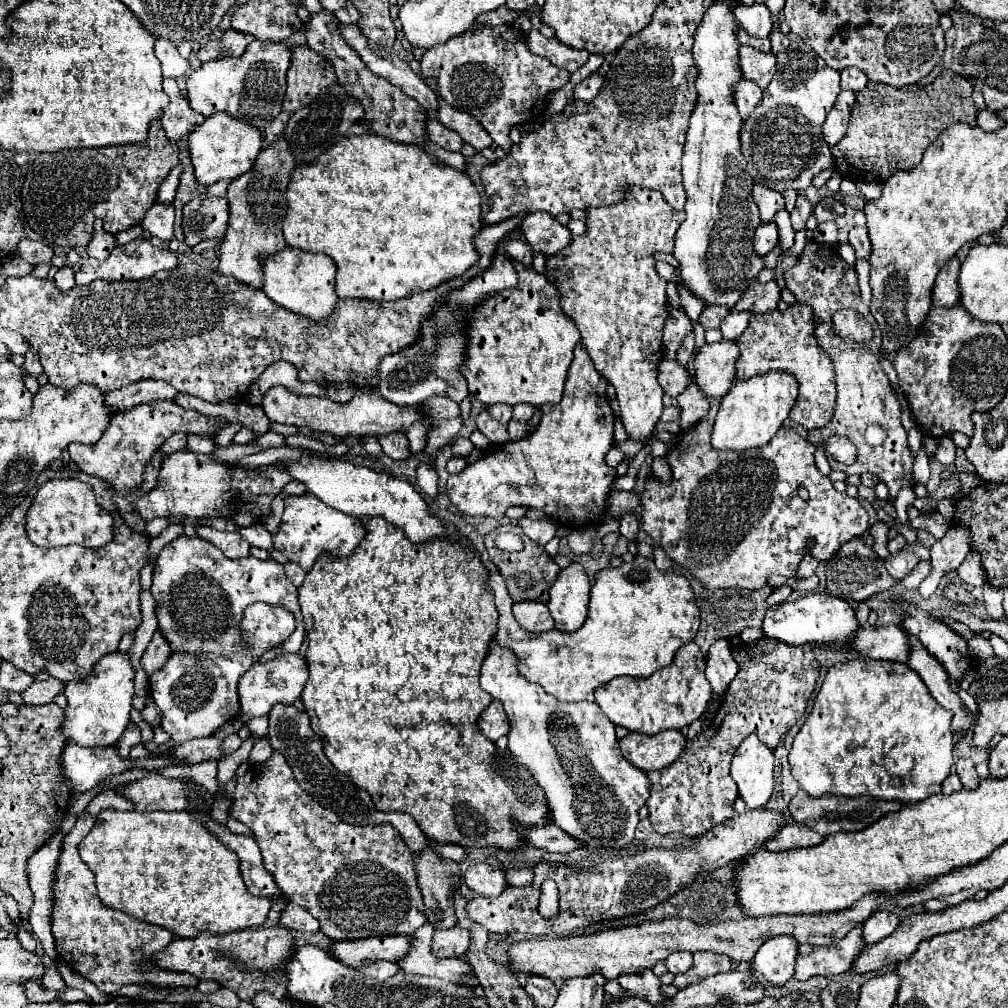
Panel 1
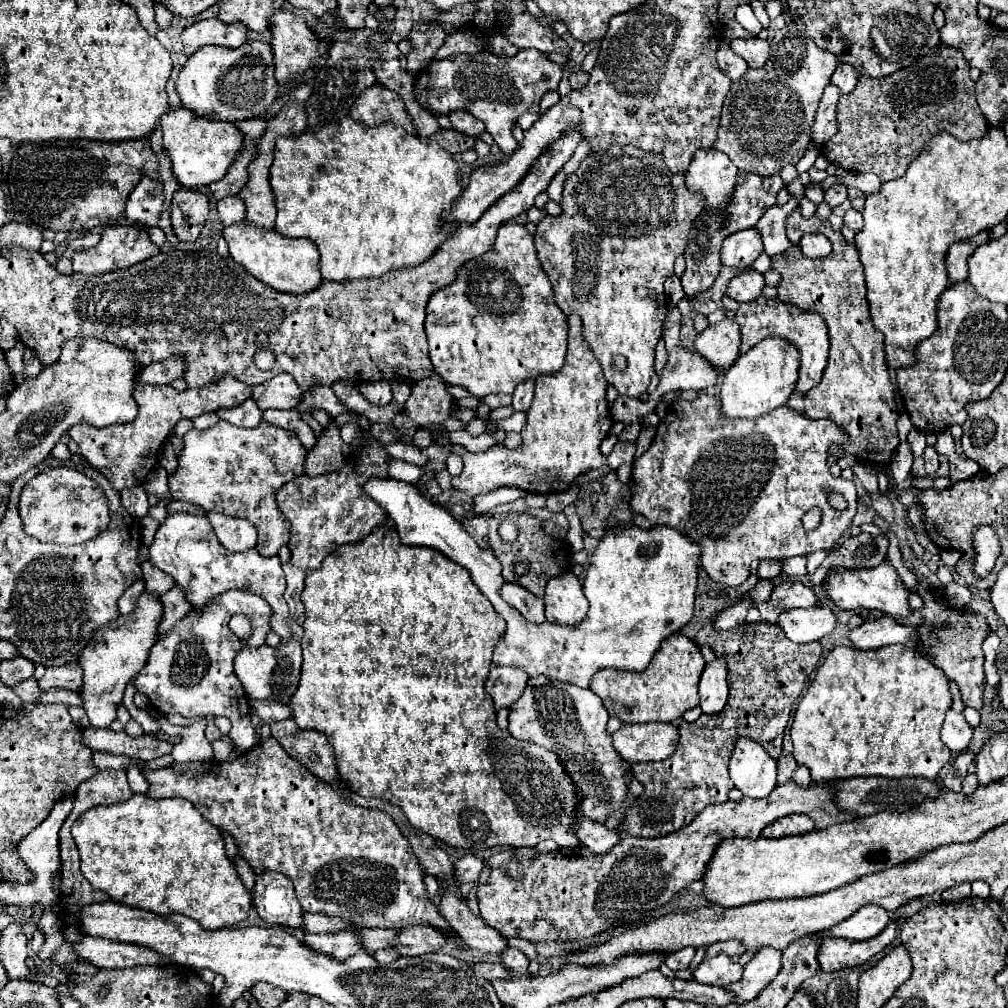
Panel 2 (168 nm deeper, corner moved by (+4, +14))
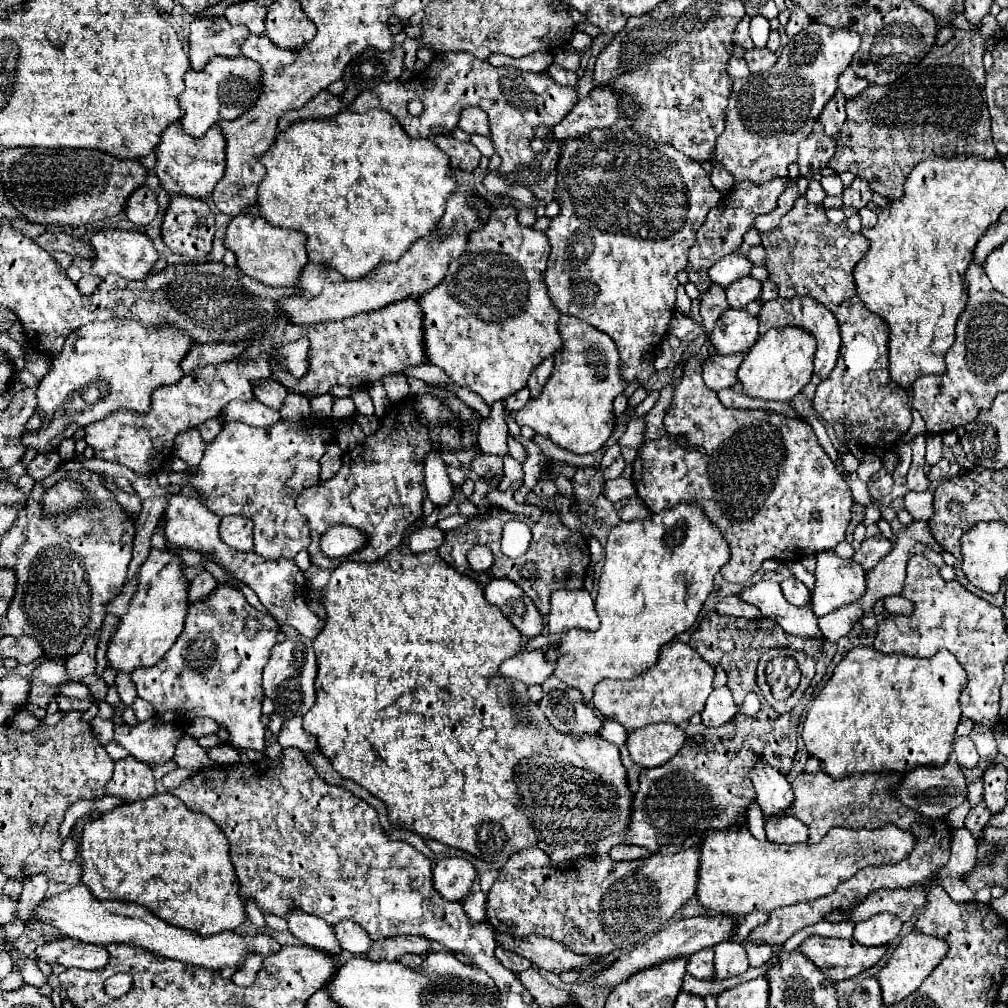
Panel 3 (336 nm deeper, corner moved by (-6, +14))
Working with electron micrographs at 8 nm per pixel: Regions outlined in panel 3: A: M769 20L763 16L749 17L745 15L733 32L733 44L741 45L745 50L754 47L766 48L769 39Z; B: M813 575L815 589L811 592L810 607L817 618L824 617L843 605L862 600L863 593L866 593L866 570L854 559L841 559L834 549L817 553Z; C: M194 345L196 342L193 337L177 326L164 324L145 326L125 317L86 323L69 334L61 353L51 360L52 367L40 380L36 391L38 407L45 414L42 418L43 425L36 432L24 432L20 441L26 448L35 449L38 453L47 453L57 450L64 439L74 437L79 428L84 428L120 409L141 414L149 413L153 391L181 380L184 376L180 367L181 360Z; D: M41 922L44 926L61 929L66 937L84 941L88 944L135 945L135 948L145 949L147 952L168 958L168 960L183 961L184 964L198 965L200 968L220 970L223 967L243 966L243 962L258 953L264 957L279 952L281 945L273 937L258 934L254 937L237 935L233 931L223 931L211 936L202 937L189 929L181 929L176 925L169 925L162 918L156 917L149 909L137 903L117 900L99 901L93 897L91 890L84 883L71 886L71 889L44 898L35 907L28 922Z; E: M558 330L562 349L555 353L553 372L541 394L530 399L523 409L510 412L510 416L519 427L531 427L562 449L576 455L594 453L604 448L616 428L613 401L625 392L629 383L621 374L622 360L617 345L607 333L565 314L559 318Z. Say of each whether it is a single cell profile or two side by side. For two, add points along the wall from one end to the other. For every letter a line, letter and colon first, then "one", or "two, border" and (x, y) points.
A: two, border (752, 18), (749, 21), (748, 35), (754, 46)
B: one
C: one
D: one
E: one

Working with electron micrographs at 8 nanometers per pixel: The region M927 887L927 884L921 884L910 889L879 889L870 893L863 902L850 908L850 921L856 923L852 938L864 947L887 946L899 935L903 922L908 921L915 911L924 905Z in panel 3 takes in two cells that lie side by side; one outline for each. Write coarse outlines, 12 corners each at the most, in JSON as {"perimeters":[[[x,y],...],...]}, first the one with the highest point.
{"perimeters":[[[927,884],[879,889],[850,908],[859,923],[878,913],[908,921],[924,905]],[[878,913],[856,923],[853,939],[864,947],[887,946],[903,922]]]}

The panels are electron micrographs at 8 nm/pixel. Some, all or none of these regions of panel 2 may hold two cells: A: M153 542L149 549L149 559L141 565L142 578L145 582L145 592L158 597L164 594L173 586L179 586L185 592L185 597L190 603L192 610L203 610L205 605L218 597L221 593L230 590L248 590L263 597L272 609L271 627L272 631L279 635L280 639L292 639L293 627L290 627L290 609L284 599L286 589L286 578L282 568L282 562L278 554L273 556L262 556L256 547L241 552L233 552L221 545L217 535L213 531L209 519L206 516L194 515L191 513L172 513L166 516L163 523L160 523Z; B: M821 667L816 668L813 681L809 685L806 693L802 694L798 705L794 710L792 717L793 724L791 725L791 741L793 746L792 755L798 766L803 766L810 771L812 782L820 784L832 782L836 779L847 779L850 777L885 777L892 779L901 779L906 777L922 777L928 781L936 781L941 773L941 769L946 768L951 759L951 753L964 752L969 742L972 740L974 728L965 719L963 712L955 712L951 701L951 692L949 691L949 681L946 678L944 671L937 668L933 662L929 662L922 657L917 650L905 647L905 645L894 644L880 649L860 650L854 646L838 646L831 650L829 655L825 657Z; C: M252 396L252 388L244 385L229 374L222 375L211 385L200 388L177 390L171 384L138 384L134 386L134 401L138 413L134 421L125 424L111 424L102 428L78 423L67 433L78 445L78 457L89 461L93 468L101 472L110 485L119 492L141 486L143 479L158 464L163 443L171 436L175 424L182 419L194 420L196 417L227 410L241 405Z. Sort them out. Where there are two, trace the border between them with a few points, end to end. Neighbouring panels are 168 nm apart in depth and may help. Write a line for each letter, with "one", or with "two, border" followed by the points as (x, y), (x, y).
A: two, border (149, 558), (152, 564), (173, 579), (174, 585)
B: two, border (950, 708), (943, 717), (939, 737), (952, 752)
C: one

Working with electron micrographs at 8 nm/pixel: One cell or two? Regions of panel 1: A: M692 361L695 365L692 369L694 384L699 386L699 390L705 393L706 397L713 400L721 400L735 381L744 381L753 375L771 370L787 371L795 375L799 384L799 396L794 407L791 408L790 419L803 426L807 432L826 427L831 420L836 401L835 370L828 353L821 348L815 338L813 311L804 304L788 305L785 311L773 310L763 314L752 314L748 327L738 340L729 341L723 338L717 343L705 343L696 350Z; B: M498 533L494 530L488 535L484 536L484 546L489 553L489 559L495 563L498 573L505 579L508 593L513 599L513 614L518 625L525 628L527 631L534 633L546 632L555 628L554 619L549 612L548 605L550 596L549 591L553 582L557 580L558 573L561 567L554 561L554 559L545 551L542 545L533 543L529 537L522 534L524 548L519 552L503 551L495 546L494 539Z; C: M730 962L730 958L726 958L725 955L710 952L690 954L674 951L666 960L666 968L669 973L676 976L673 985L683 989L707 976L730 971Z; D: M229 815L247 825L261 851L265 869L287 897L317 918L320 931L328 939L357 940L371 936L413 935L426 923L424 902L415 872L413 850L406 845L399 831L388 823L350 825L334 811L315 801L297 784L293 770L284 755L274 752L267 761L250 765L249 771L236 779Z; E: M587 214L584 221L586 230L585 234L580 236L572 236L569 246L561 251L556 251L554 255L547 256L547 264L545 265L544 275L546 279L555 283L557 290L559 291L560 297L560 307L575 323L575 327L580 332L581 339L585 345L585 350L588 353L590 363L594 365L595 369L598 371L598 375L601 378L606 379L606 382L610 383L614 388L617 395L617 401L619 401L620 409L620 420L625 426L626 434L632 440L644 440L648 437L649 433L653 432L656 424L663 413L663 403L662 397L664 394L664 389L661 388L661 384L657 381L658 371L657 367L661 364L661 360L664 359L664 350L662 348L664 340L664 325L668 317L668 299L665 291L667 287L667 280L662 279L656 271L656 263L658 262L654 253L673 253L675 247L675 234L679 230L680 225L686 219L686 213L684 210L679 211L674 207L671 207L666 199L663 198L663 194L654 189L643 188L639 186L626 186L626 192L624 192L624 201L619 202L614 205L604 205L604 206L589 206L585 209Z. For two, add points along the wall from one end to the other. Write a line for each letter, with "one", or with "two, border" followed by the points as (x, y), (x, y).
A: two, border (736, 341), (739, 353), (735, 364), (735, 380)
B: two, border (515, 602), (530, 599), (538, 600), (545, 604)
C: two, border (693, 954), (693, 962), (689, 969), (676, 976)
D: one
E: one

